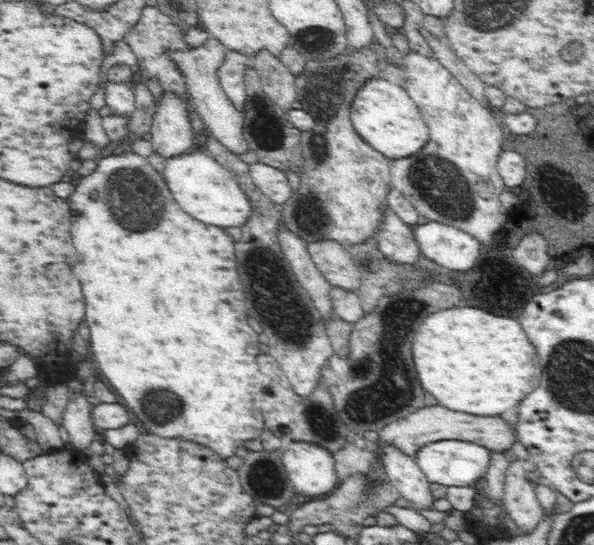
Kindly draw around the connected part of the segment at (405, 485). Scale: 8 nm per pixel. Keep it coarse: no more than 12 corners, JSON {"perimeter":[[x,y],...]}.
{"perimeter":[[385,445],[385,480],[415,509],[432,509],[430,482],[413,457]]}

